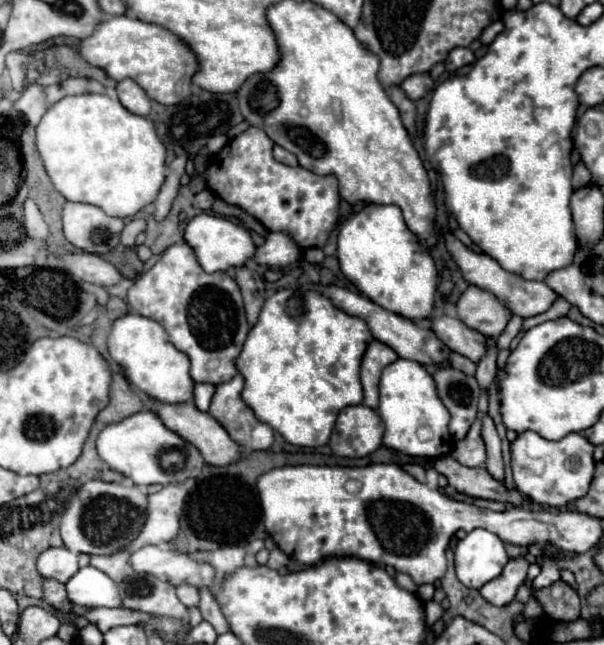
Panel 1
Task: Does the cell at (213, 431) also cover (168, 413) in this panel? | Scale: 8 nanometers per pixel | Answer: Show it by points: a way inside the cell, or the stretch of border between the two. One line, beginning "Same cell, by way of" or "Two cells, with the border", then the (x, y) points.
Same cell, by way of (191, 426)

